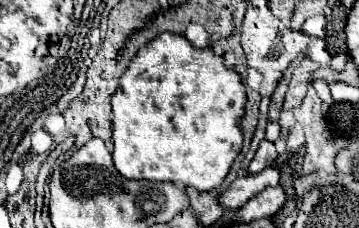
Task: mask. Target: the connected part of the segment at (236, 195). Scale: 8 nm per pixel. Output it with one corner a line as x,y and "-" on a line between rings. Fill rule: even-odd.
268,167
256,175
242,175
228,189
224,189
218,195
218,201
224,209
238,209
250,197
260,193
264,187
268,187
268,185
276,187
278,179
280,179
280,171
276,167

